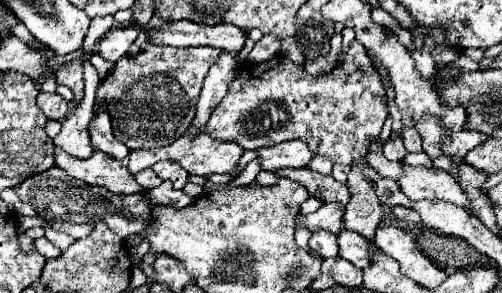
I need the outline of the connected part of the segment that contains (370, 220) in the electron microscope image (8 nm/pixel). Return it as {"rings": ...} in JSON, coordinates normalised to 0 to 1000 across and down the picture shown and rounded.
{"rings":[[[705,553],[701,580],[693,594],[693,648],[697,648],[697,689],[689,696],[685,730],[685,778],[713,792],[717,805],[741,819],[749,771],[761,751],[761,696],[749,669],[745,621],[737,621],[733,601],[721,594],[725,553]]]}

